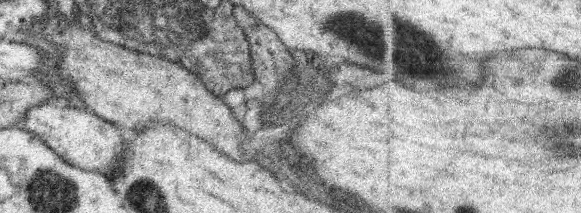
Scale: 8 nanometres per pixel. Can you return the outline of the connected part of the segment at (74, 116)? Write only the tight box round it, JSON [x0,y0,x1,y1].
[20,100,128,173]

